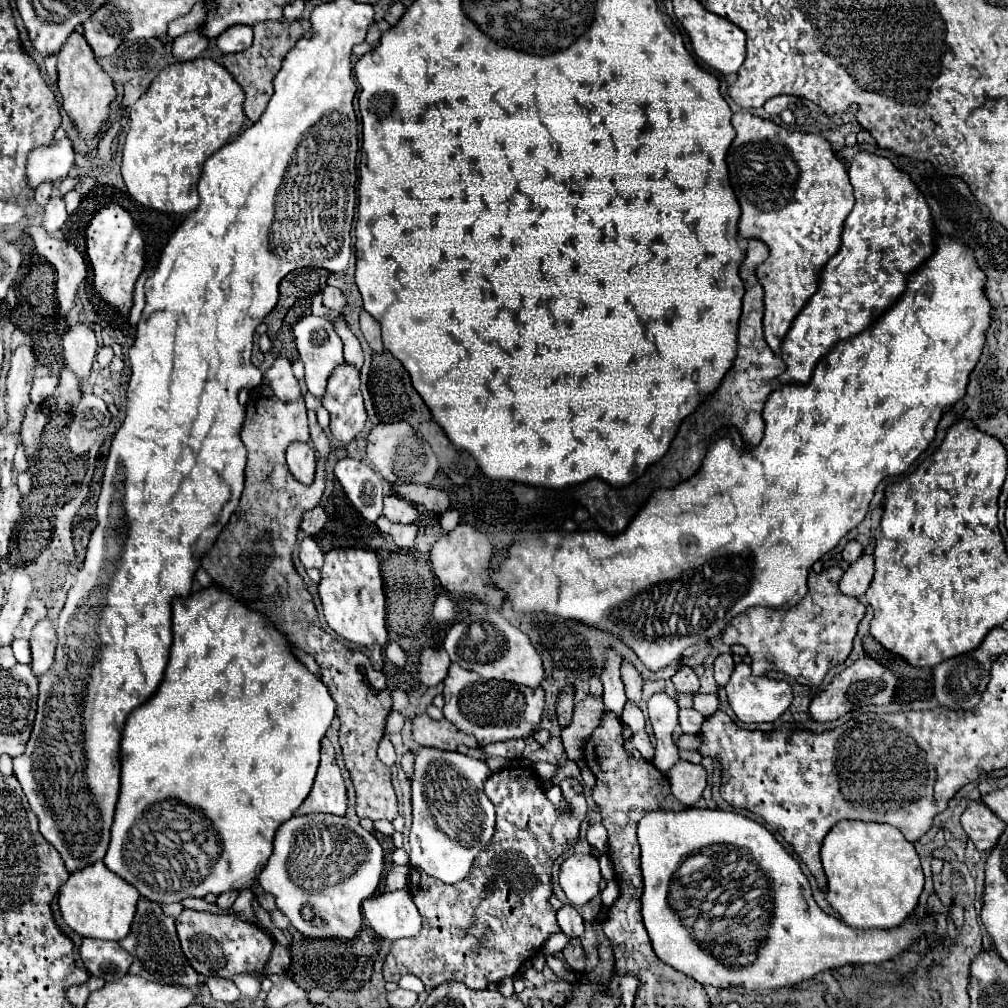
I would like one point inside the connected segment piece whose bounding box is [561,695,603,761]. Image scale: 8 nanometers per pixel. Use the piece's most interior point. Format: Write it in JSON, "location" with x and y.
{"location":[588,712]}

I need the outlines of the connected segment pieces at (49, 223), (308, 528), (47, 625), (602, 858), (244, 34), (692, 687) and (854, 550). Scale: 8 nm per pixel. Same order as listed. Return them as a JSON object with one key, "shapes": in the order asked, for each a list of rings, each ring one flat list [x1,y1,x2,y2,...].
{"shapes":[[[53,195,43,211,43,227,47,233,55,233,57,229,63,227,63,223,67,221,69,213,65,209,65,203,63,203,63,197,59,195]],[[317,505,315,509,309,509,303,513,303,519,301,519,301,531,305,531,305,535,315,535,323,529,325,525,325,511,321,505]],[[43,619,41,623,37,623,33,627,33,635,31,635,31,653,33,653,31,669,33,669,33,673,43,675,45,671,49,671,49,667,53,665,55,647,57,647,57,633,55,633,51,621]],[[605,853,601,854,598,857,598,861,599,861,601,875,603,877,603,879,605,879,606,881,615,879,613,866,612,866,612,863,611,863,608,855]],[[231,27,229,31,223,31,219,37,217,37,217,47,223,51,223,53,239,53,239,51,245,51,249,49,253,43,253,29,251,27]],[[679,667,679,671,673,675,673,685,679,693,697,693,699,691,699,679,693,669]],[[849,541,849,543,845,545,845,549,843,549,843,559,845,559,847,563,855,563,855,561,861,557,861,551,863,551,863,547,861,547,857,541]]]}

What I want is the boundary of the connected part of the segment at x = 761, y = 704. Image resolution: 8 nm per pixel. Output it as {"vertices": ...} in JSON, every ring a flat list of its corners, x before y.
{"vertices":[[739,663,725,687,725,693,729,697,729,705,743,723,771,723,779,715,783,715,791,701,793,701,793,691,787,681,777,681,769,677,755,677,751,673,751,667,745,663]]}

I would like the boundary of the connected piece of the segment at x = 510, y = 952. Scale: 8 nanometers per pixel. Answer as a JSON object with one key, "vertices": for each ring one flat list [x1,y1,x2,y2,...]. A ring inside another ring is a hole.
{"vertices":[[521,765,495,771,489,777,489,783,485,783,485,793,489,799,493,799,497,825,489,845,481,851,481,855,475,857,471,873,463,881,448,885,429,877,420,868,411,869,409,891,423,917,423,927,415,937,393,941,383,963,385,981,399,981,403,975,411,973,419,977,427,989,433,989,443,981,461,981,471,989,487,989,487,983,499,983,507,977,513,977,513,973,519,971,529,955,535,957,535,953,539,953,545,937,559,931,555,909,549,903,549,897,553,895,551,867,553,861,579,837,579,825,587,813,581,783,577,783,575,779,561,781,561,793,573,811,573,815,569,815,567,819,557,813,553,803,543,801,541,779,535,771,531,771,531,767]]}

